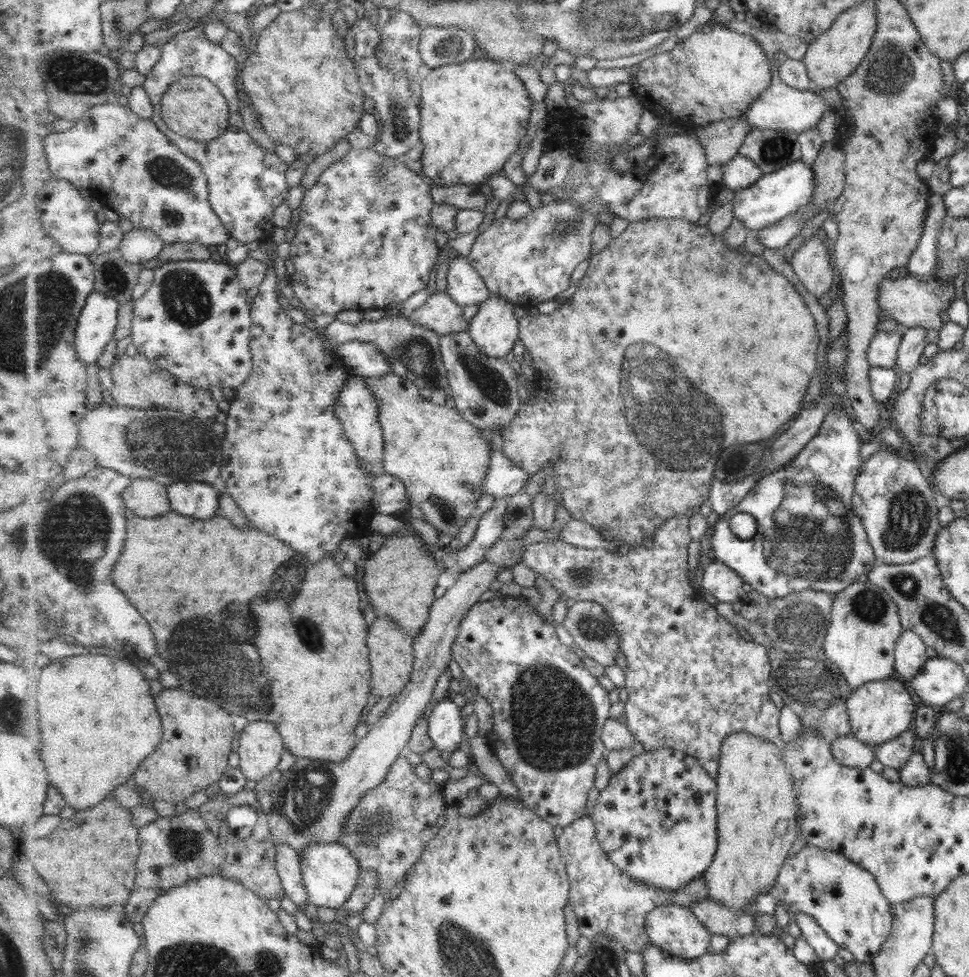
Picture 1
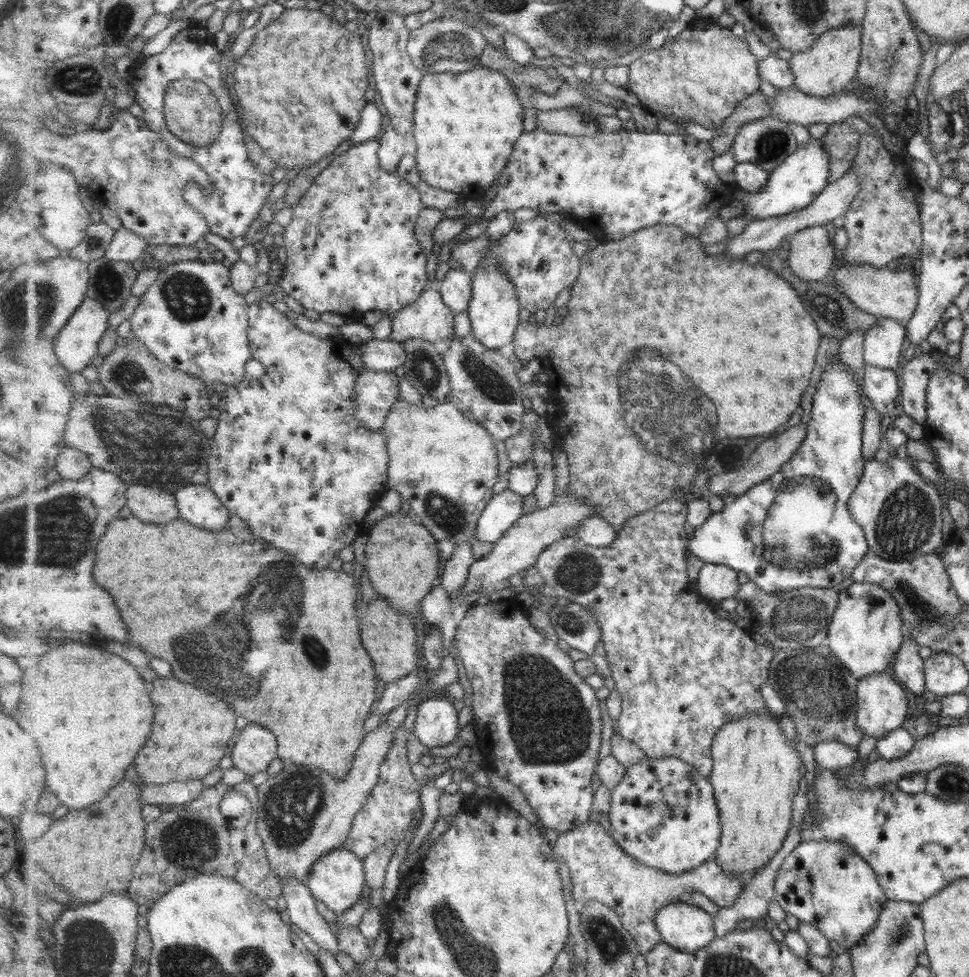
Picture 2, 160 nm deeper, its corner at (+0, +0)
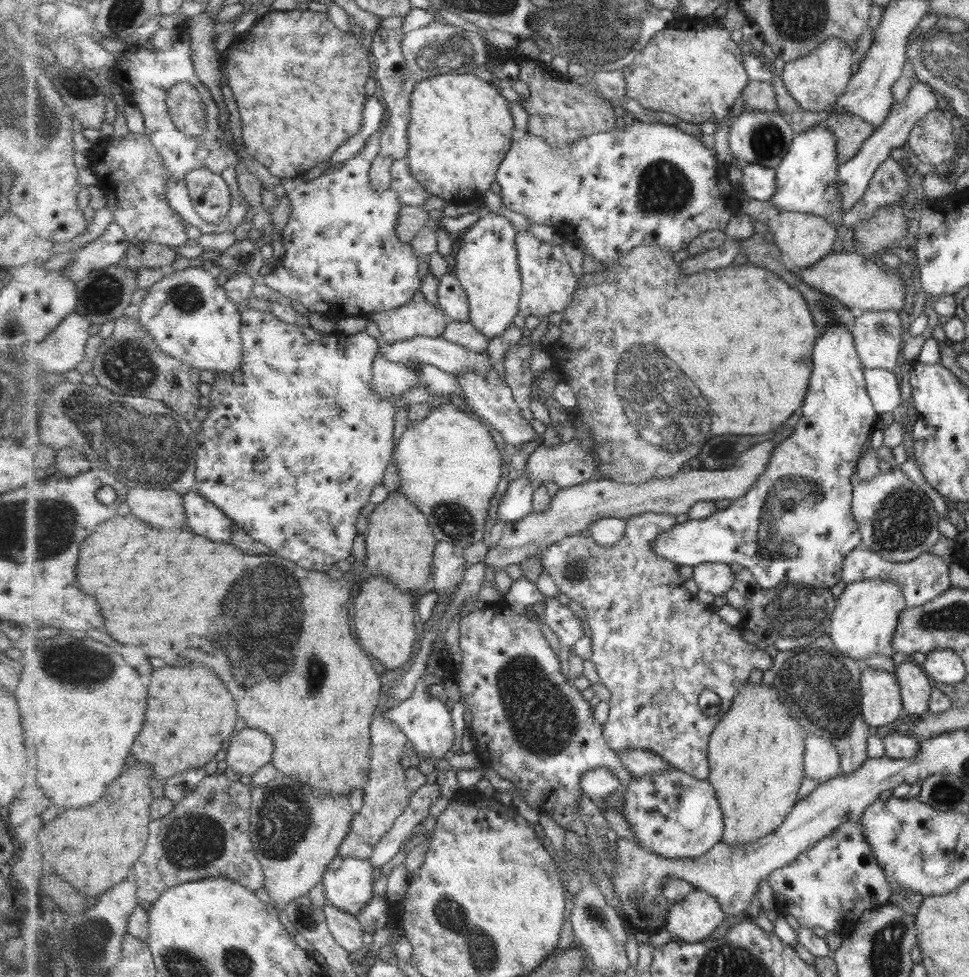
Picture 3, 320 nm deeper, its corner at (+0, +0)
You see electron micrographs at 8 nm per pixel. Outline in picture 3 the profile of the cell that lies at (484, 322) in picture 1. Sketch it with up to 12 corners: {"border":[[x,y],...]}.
{"border":[[484,211],[453,273],[489,339],[520,314],[524,279],[508,216]]}

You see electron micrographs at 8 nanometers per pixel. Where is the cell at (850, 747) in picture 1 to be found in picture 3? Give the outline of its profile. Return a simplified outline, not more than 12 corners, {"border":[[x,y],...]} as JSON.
{"border":[[805,742],[806,776],[820,784],[840,772],[830,742]]}

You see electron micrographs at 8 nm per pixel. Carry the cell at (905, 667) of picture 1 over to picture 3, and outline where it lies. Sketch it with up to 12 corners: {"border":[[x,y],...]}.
{"border":[[899,658],[893,673],[902,713],[927,712],[932,686],[921,667]]}

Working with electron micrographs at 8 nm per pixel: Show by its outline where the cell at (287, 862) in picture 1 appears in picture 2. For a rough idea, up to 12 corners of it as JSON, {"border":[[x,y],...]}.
{"border":[[282,880],[292,925],[320,948],[340,951],[329,921],[306,882]]}

